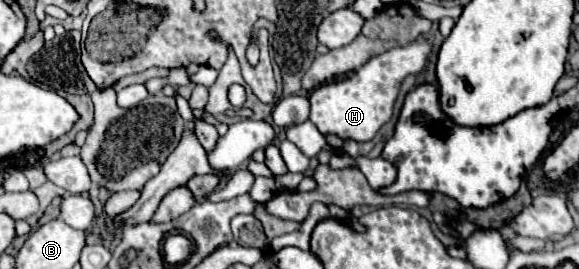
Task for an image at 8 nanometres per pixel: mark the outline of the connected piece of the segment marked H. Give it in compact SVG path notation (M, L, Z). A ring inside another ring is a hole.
M425 39L413 41L405 47L395 47L387 53L381 53L367 61L359 71L351 77L335 83L327 83L317 87L311 93L311 121L319 127L325 135L337 135L341 139L355 139L355 141L369 141L377 135L377 131L389 121L393 103L399 93L401 81L411 75L419 73L427 61L427 53L431 51L431 43Z

